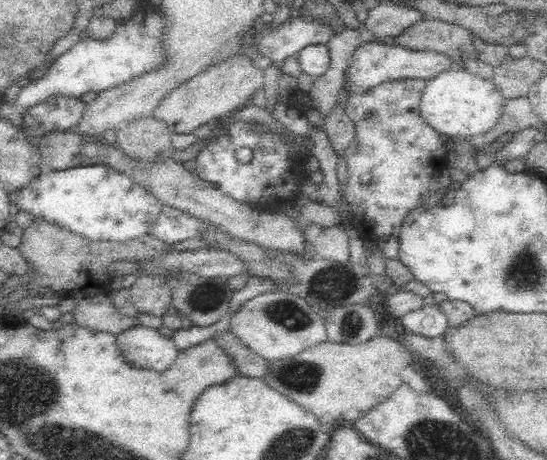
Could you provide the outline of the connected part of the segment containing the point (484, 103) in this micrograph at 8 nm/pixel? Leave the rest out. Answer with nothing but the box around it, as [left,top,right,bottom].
[418,68,503,141]

